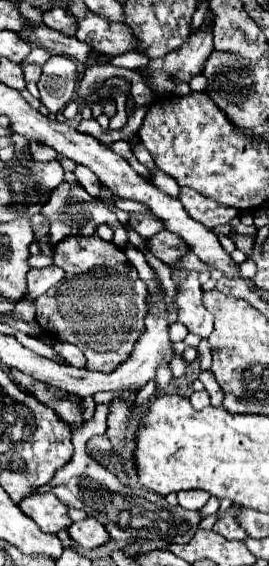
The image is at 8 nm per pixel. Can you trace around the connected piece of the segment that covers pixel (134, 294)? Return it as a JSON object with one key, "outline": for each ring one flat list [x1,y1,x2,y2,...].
{"outline":[[67,236,55,246,53,264,65,270,65,278,33,300,37,324,57,340,79,346,89,370,113,372,145,326,145,282,123,252,99,236]]}

